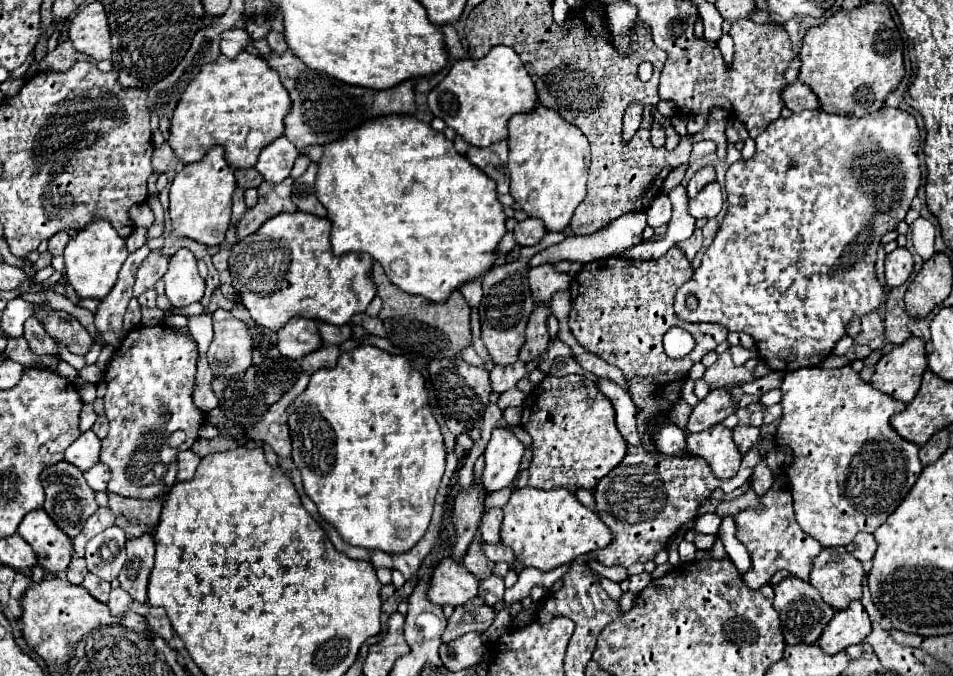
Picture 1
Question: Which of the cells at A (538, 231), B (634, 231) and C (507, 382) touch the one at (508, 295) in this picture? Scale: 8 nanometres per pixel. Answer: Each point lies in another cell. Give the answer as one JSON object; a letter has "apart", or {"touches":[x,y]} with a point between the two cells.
{"A":{"touches":[535,243]},"B":{"touches":[542,250]},"C":{"touches":[506,365]}}

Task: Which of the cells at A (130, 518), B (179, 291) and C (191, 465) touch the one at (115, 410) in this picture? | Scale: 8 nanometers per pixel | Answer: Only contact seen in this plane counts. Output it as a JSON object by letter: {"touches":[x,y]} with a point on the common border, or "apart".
{"A":{"touches":[134,498]},"B":"apart","C":{"touches":[178,462]}}

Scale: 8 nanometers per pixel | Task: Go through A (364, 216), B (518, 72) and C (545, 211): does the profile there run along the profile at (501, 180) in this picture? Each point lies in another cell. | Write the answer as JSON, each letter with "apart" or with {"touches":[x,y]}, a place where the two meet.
{"A":{"touches":[484,173]},"B":{"touches":[487,145]},"C":{"touches":[506,165]}}

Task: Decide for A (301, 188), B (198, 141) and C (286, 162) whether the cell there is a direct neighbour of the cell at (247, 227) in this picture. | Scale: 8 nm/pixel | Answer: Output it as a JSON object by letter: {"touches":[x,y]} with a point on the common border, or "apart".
{"A":{"touches":[291,197]},"B":"apart","C":{"touches":[276,183]}}

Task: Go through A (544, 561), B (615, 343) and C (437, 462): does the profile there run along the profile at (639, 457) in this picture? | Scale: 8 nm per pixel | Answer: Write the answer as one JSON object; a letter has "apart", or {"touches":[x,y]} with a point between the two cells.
{"A":{"touches":[610,531]},"B":{"touches":[646,446]},"C":"apart"}

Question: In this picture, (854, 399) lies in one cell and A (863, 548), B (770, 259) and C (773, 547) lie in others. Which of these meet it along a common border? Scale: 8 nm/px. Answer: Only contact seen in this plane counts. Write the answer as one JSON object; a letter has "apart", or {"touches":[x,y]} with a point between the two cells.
{"A":{"touches":[857,533]},"B":{"touches":[801,369]},"C":{"touches":[798,522]}}

